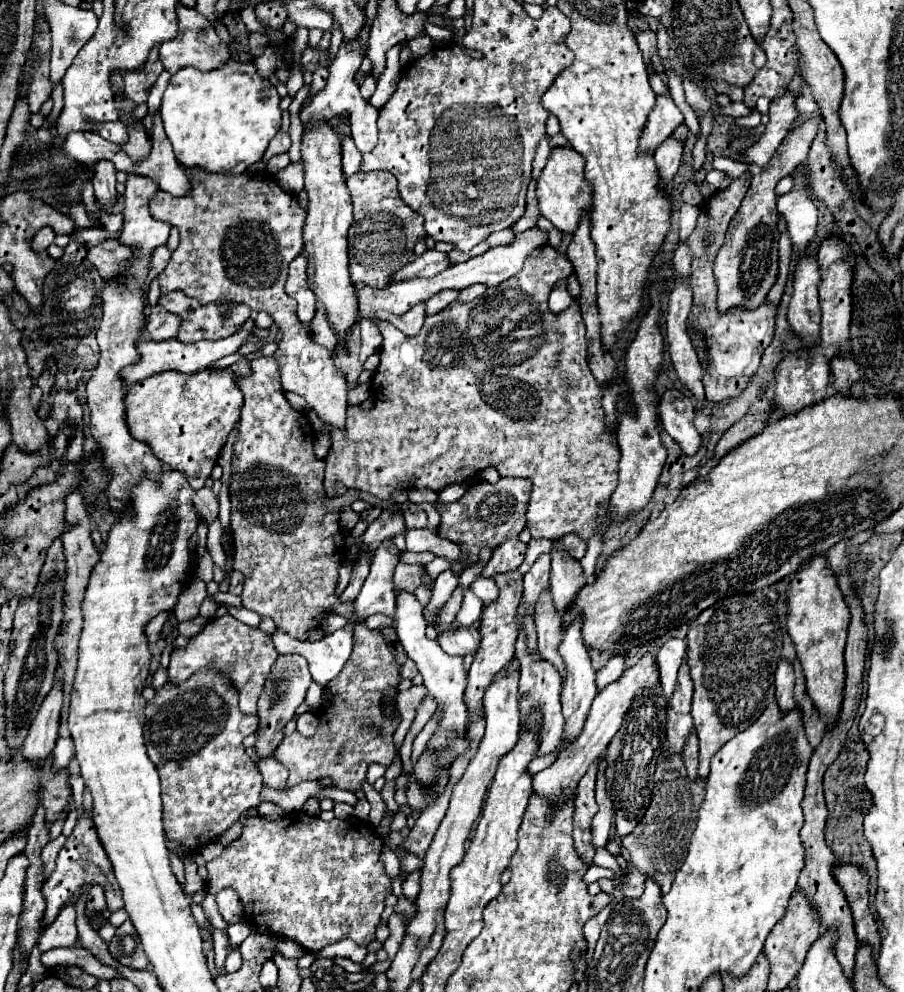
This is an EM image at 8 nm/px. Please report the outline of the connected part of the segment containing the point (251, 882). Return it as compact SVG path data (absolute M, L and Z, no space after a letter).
M290 812L278 820L252 816L246 820L240 838L206 864L206 890L216 894L224 888L232 888L244 906L246 924L252 928L266 928L276 938L294 940L306 952L316 952L322 946L344 938L350 938L356 944L370 944L376 938L384 898L390 894L392 886L384 872L384 864L380 862L384 842L370 842L368 834L362 834L360 830L358 822L340 818L324 822L320 816L310 816L306 812Z

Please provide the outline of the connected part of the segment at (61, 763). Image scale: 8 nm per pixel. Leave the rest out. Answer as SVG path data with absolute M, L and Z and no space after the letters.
M60 732L56 746L54 746L54 766L58 768L66 768L70 764L74 756L74 742L70 738L70 732Z

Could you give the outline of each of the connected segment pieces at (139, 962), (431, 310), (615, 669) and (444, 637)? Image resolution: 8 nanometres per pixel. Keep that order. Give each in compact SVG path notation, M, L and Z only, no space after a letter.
M126 920L122 926L116 928L116 934L112 938L112 942L108 944L110 954L124 966L130 966L134 970L146 970L148 968L148 960L144 958L138 934L132 926L130 920Z
M444 290L444 292L436 294L436 296L432 296L432 298L426 302L426 316L438 314L438 312L444 310L448 304L452 304L456 298L458 298L458 292L456 292L456 290Z
M614 654L608 664L604 668L598 670L596 674L596 684L598 684L598 690L602 690L604 686L608 686L610 682L614 682L616 678L620 678L620 674L624 672L624 664L626 664L626 658L624 654Z
M474 626L468 628L456 628L456 630L444 630L438 636L438 644L444 644L446 654L456 654L456 656L466 656L466 654L476 654L480 648L480 632Z

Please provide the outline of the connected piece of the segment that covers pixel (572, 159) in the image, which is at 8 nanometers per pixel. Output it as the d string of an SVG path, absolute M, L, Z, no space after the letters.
M570 146L552 148L540 178L536 180L536 198L542 216L548 218L554 224L554 228L562 232L574 232L580 220L580 210L588 210L592 202L590 186L584 178L584 158Z

